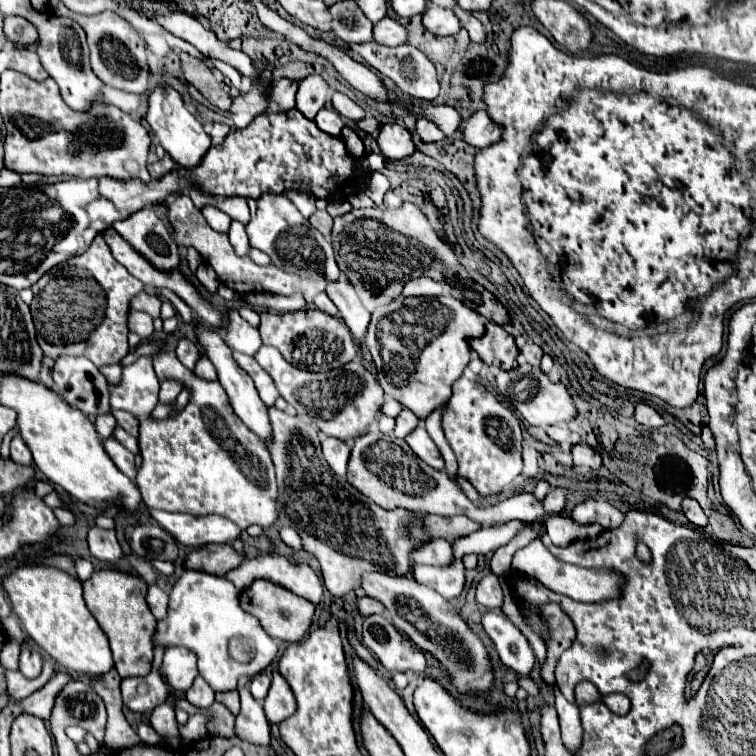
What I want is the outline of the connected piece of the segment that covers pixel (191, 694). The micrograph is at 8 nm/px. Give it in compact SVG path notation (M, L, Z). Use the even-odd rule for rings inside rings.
M195 677L195 683L185 693L185 697L195 707L209 707L215 701L213 699L213 691L211 691L211 687L207 687L207 681L203 677Z

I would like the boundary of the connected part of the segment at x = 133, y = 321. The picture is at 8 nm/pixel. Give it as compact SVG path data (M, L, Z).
M131 309L127 325L129 325L129 331L137 333L141 339L149 339L153 335L153 319L147 313Z

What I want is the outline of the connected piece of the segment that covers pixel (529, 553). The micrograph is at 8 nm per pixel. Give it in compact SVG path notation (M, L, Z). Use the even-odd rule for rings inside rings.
M533 539L527 547L517 551L513 555L513 571L525 573L525 575L533 575L537 577L545 587L549 587L551 591L559 593L559 595L567 595L571 599L577 601L585 601L585 603L597 603L597 601L609 601L609 599L619 599L619 595L623 595L623 587L627 583L625 575L619 571L609 569L589 569L576 565L567 565L557 561L541 543L541 539Z

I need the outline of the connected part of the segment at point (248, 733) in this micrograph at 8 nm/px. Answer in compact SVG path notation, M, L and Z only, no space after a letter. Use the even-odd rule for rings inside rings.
M239 687L239 695L241 695L241 711L235 717L235 735L243 741L269 747L271 731L263 707L251 697L249 687Z

